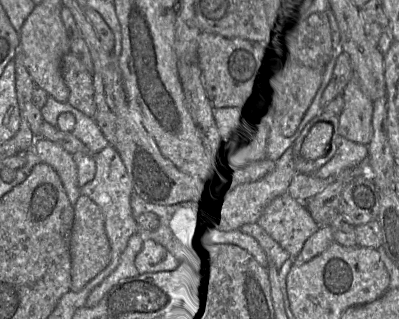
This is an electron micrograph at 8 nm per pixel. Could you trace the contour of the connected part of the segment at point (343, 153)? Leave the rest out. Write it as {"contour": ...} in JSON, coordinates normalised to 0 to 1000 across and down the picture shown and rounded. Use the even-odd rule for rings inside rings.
{"contour":[[[837,404],[827,470],[842,470],[835,492],[787,542],[799,558],[815,561],[872,527],[910,517],[922,495],[922,458],[875,442]]]}

